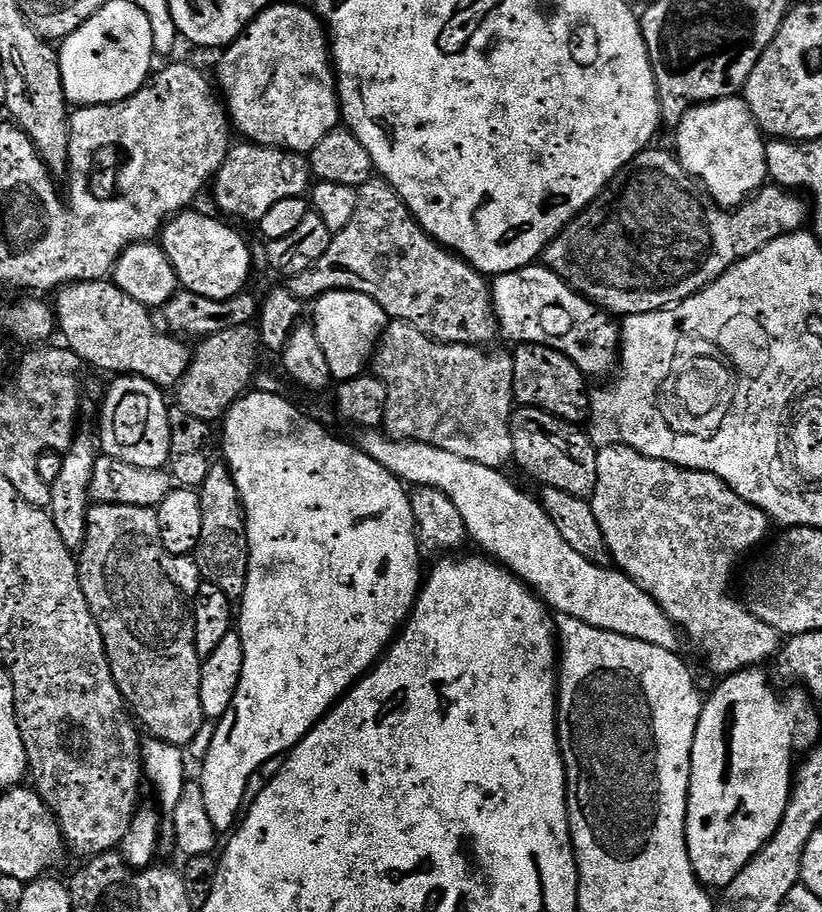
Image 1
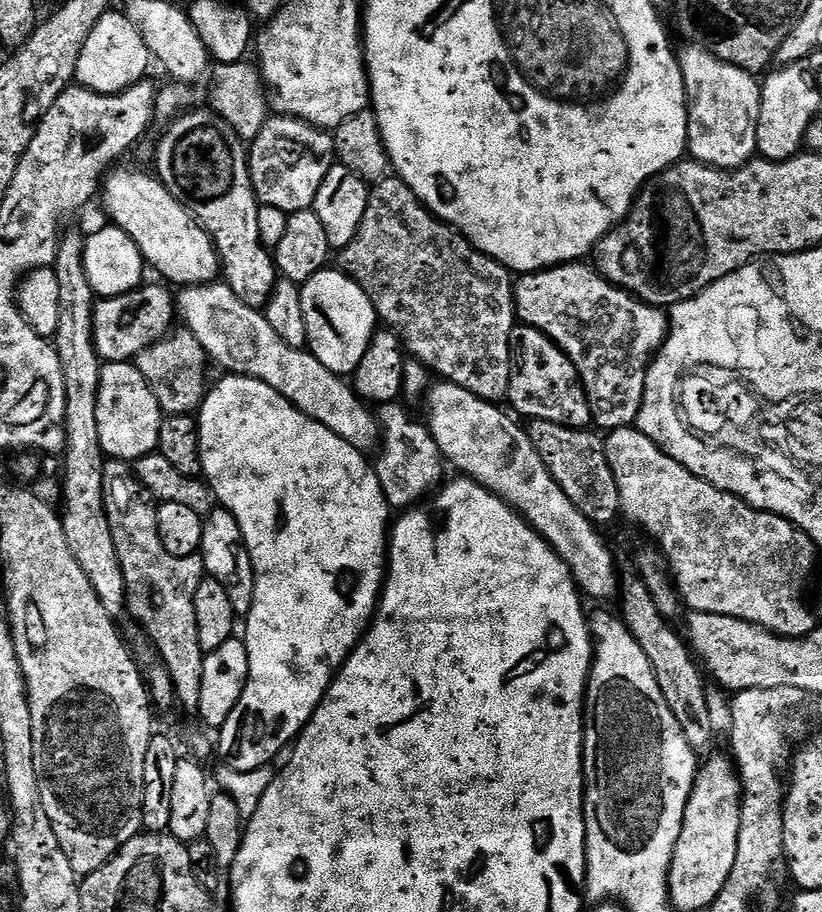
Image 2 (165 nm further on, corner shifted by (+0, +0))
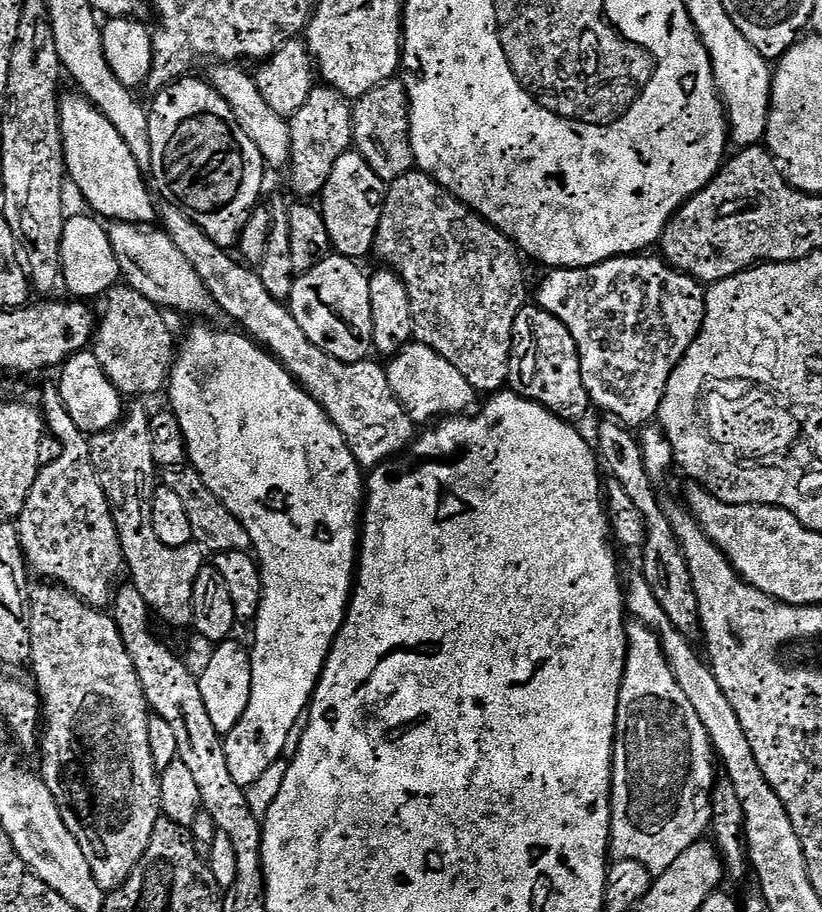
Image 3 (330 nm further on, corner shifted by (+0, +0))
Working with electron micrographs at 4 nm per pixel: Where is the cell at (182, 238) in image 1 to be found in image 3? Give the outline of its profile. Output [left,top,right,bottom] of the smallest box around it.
[58,95,158,226]

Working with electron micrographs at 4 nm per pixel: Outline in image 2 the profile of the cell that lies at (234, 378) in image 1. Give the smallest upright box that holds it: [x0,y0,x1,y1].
[134,331,210,416]

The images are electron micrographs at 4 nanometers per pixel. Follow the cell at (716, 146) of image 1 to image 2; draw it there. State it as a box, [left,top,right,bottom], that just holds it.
[678,46,760,168]

